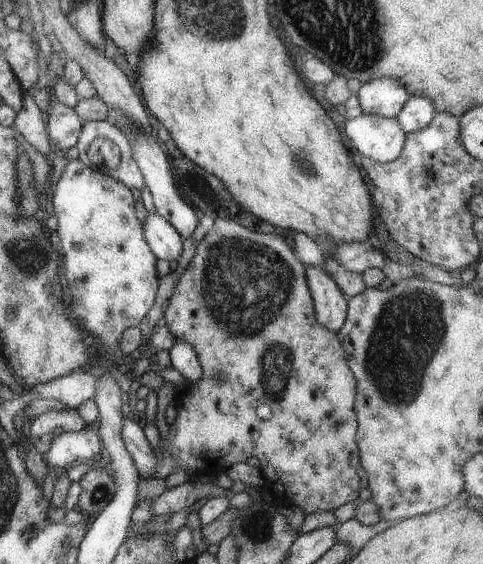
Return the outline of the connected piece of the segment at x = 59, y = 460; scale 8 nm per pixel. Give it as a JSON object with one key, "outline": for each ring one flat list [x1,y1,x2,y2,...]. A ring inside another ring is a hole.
{"outline":[[93,421,78,431,62,431,42,455,44,462,52,468,64,468,74,460,89,462,97,458,101,445,96,432,98,425,98,421]]}

